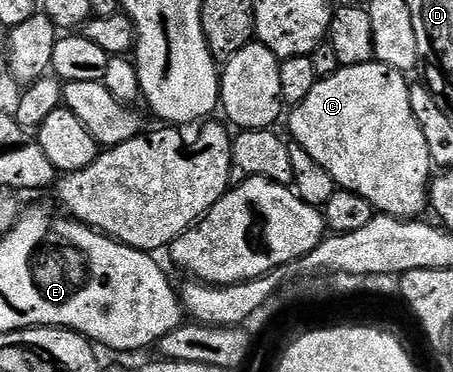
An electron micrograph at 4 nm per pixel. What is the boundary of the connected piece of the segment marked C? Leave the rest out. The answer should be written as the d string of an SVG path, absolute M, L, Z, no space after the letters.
M372 59L366 65L345 65L340 67L337 72L328 77L320 77L318 83L313 87L313 91L309 91L309 95L305 95L305 99L300 105L294 106L290 110L291 113L291 133L294 144L300 145L305 151L309 151L309 155L313 155L313 159L317 159L317 163L321 163L321 167L325 167L325 171L329 171L329 175L333 175L336 186L341 189L348 189L357 195L361 195L361 199L369 199L369 203L380 214L389 217L401 217L404 219L415 219L420 216L419 213L429 205L429 190L433 180L433 162L429 155L429 143L425 143L425 131L421 131L421 123L417 123L417 115L413 115L413 103L411 102L411 85L408 78L404 74L398 73L393 67L381 65L378 61Z

